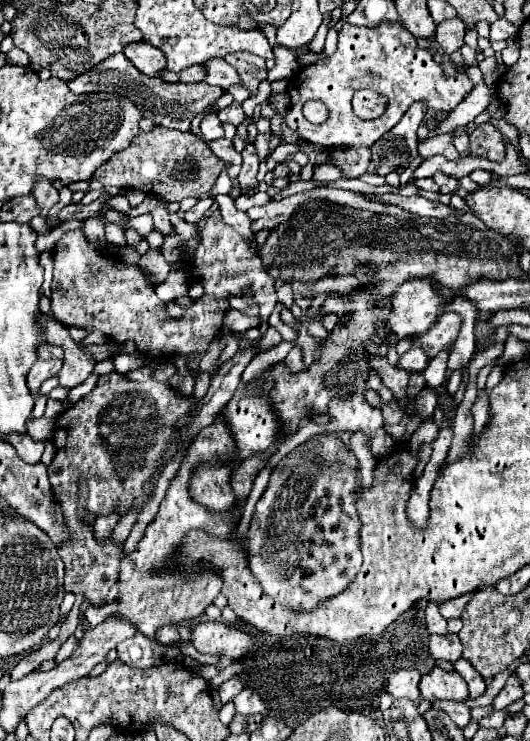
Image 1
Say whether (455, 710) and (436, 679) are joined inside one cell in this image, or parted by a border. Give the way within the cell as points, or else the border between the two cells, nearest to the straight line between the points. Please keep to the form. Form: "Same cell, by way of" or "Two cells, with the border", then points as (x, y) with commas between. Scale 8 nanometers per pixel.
Two cells, with the border (433, 702), (441, 700), (464, 702)

